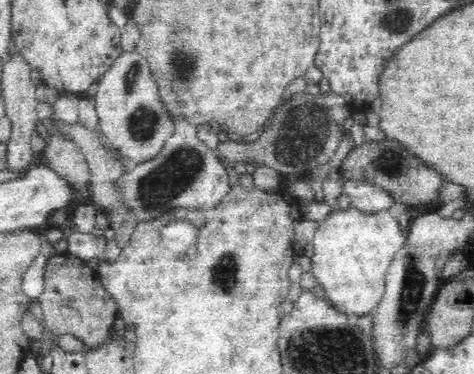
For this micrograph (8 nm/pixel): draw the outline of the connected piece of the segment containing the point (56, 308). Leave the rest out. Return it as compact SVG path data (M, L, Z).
M56 254L47 259L46 270L44 270L44 290L38 294L40 308L44 314L43 325L46 325L47 332L54 336L65 335L69 333L78 339L84 341L86 350L95 348L109 339L114 322L117 320L118 307L114 299L106 289L102 287L99 277L94 270L90 270L85 261L70 254Z

